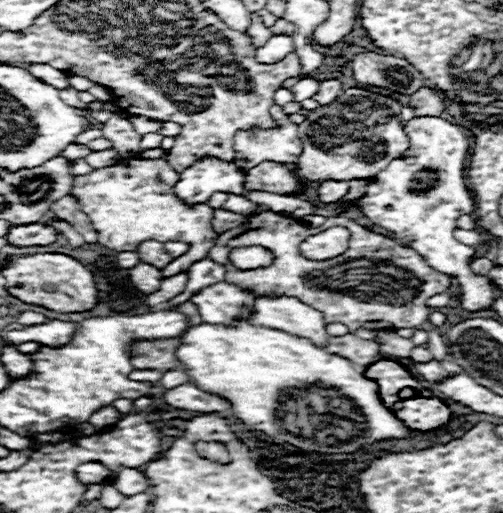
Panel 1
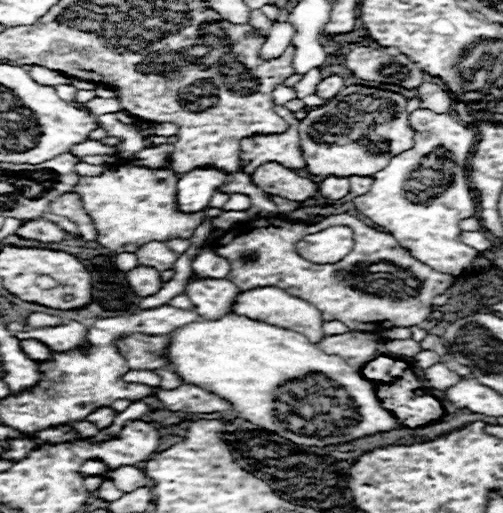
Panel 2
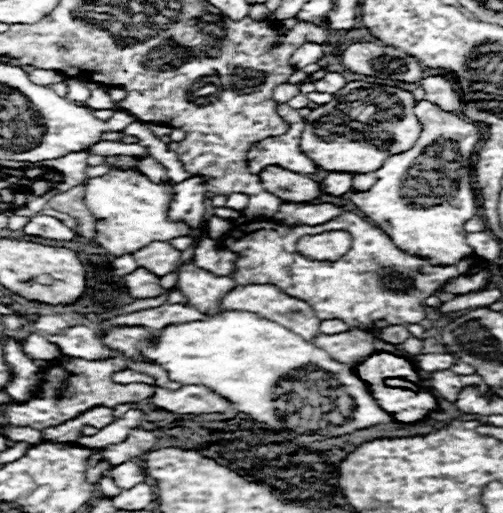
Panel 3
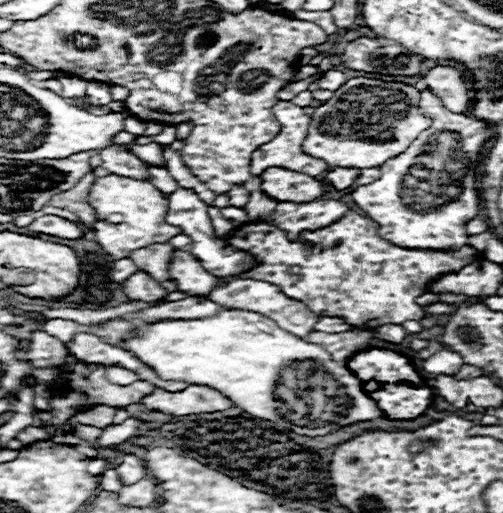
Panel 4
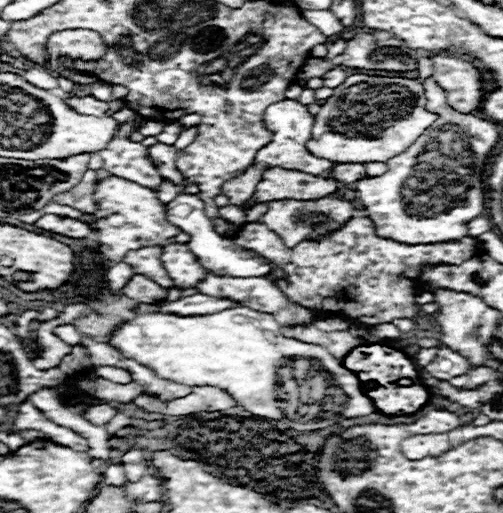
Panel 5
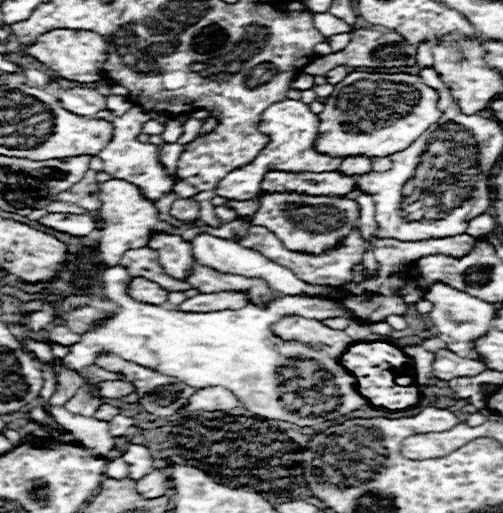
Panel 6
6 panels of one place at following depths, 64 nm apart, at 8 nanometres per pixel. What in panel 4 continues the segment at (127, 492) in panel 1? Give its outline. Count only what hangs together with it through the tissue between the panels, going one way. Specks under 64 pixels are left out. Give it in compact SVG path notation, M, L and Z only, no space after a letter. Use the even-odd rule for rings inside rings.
M126 454L122 464L116 470L118 470L118 474L120 474L124 484L134 484L134 482L138 482L140 478L146 476L144 462L138 456L134 456L134 454Z

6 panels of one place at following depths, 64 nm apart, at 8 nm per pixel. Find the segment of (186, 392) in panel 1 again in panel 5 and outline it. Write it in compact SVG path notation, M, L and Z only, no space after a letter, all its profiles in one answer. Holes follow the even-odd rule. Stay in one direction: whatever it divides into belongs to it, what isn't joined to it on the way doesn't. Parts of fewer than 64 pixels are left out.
M194 386L192 394L178 398L168 404L160 404L156 400L150 400L148 396L140 394L132 400L132 404L148 410L148 412L162 412L170 416L184 416L184 414L194 414L194 412L218 412L218 410L228 410L236 406L236 400L214 386Z

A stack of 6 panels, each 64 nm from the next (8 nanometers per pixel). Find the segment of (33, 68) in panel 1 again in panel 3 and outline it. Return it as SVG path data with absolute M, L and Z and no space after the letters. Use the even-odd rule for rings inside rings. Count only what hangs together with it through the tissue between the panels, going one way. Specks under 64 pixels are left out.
M34 69L29 73L29 79L38 85L49 85L64 80L64 76L53 70Z

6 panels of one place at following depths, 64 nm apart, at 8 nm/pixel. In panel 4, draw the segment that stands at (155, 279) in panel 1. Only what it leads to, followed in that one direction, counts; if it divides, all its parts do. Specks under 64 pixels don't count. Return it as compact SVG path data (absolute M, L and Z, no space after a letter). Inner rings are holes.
M136 272L132 274L124 284L124 294L130 300L142 300L142 302L158 302L162 300L168 292L150 276L146 276L144 272Z

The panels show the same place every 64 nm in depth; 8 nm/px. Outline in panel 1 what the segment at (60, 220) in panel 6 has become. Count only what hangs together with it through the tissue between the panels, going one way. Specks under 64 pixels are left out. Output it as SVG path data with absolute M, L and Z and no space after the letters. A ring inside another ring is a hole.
M24 224L24 226L14 226L8 234L8 242L16 244L16 246L46 246L56 242L58 238L58 230L50 224Z

